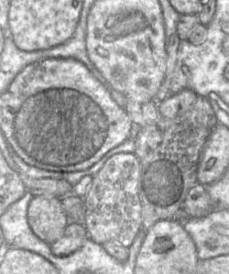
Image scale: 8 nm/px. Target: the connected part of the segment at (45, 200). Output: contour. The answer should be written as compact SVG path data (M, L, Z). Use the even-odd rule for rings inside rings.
M34 196L28 205L28 223L33 232L44 242L52 244L60 239L70 222L62 197Z

